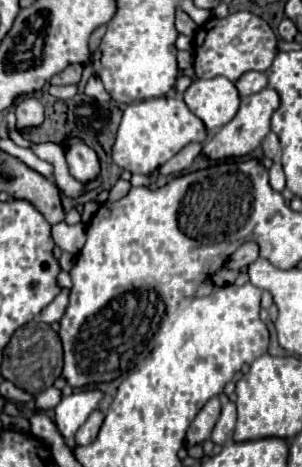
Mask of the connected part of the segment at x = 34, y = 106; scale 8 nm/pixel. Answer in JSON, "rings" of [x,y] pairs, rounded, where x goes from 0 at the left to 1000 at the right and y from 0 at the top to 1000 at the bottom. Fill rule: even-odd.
{"rings":[[[79,206],[66,210],[66,218],[53,223],[53,270],[73,274],[73,270],[119,270],[146,257],[146,231],[139,231],[139,218],[126,218],[119,210],[106,206]]]}

